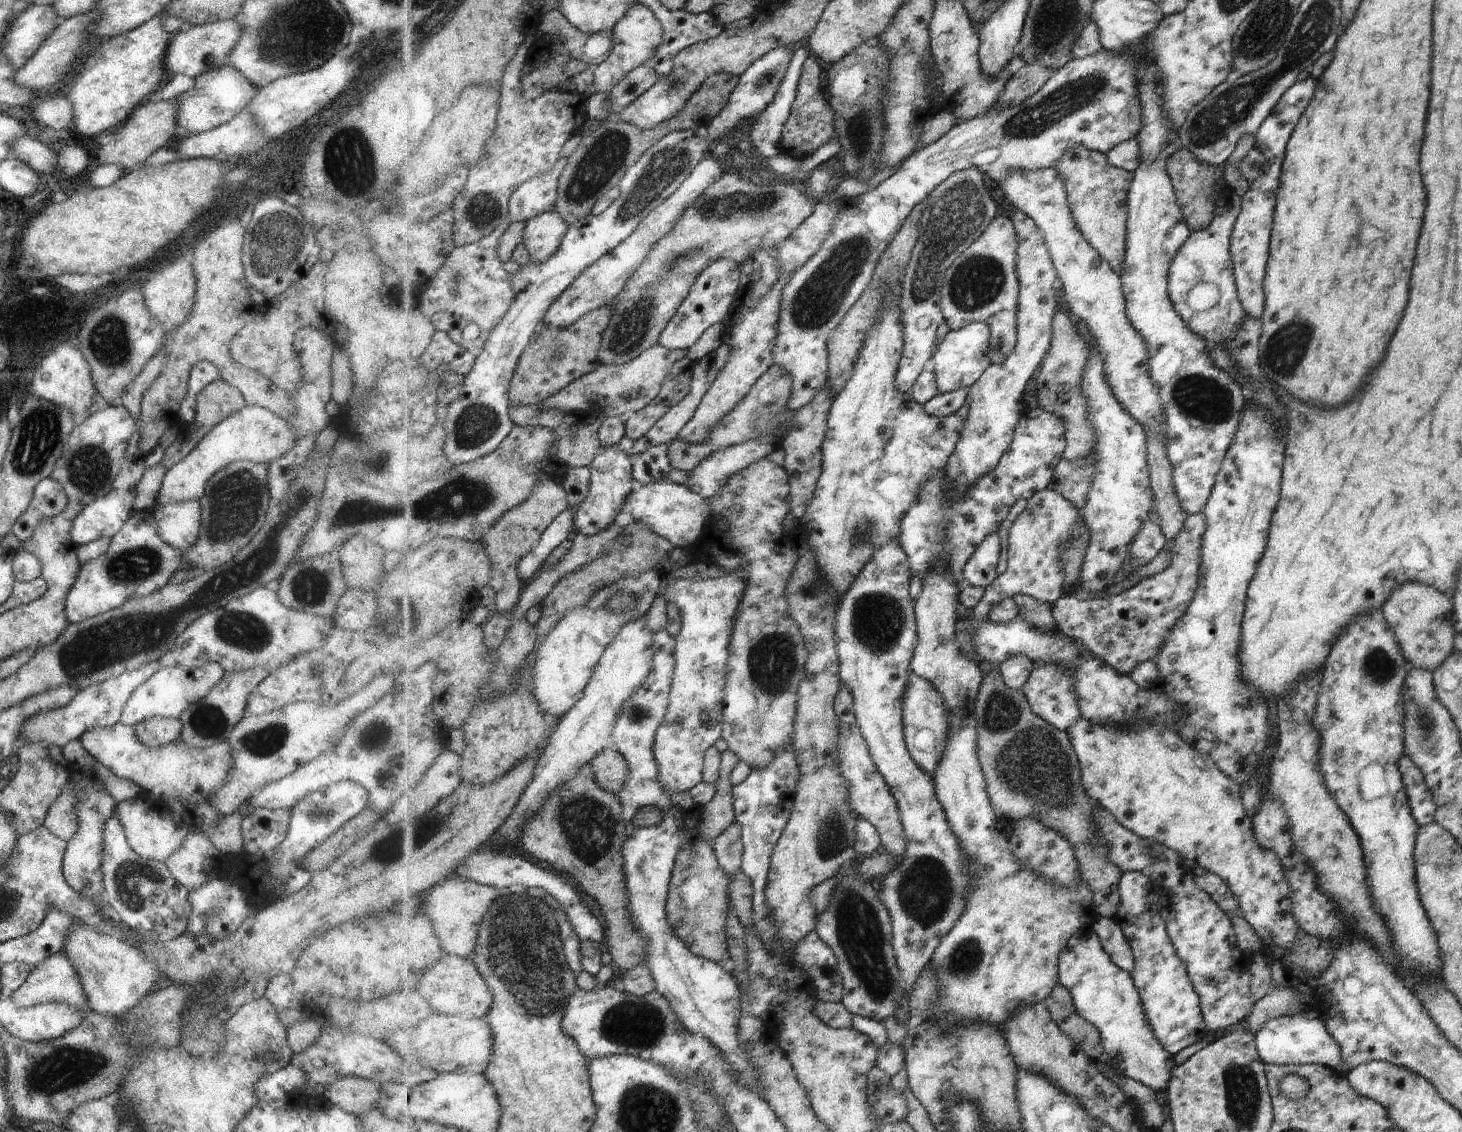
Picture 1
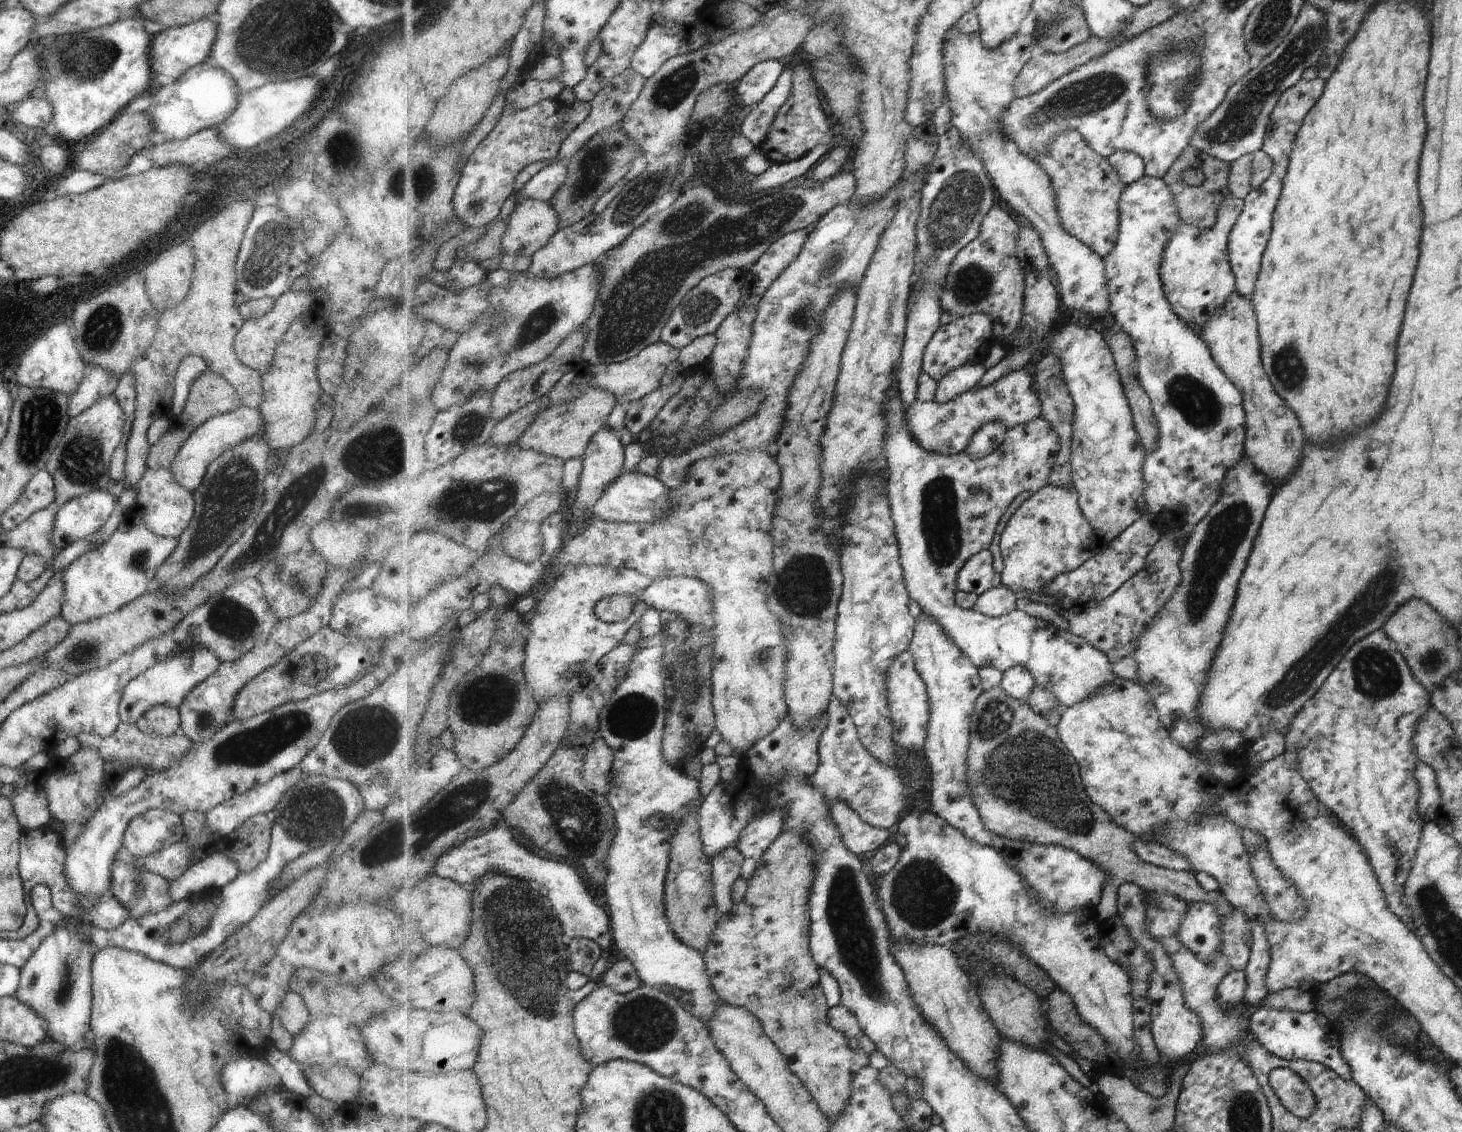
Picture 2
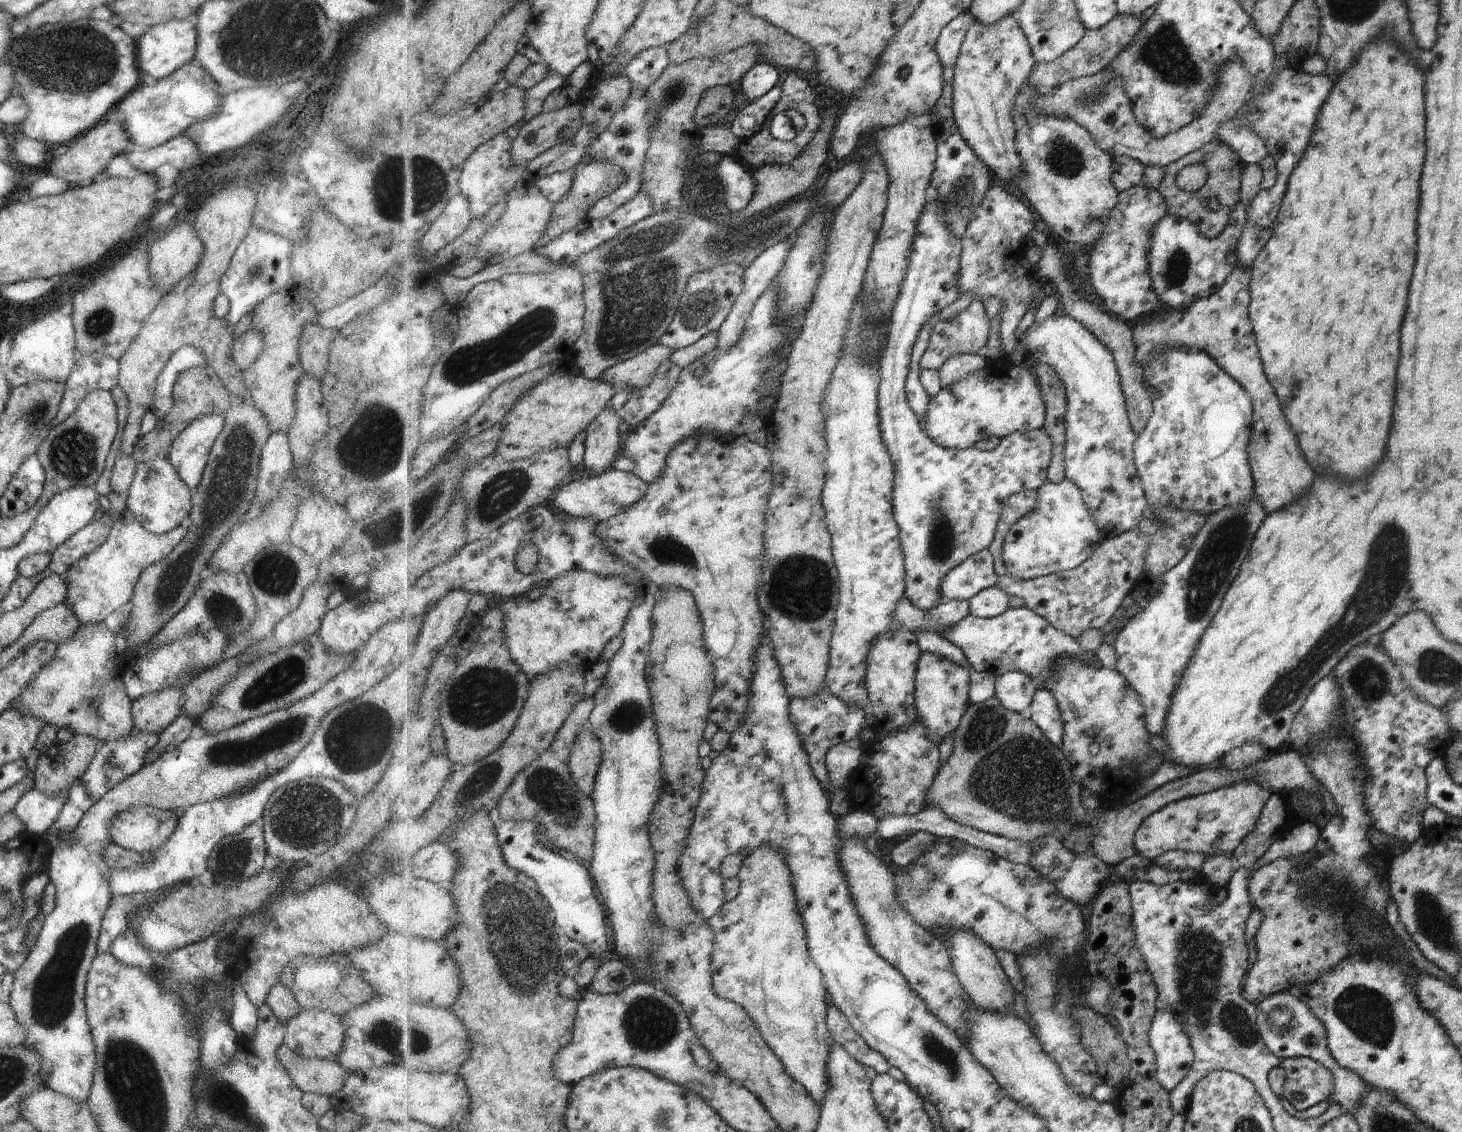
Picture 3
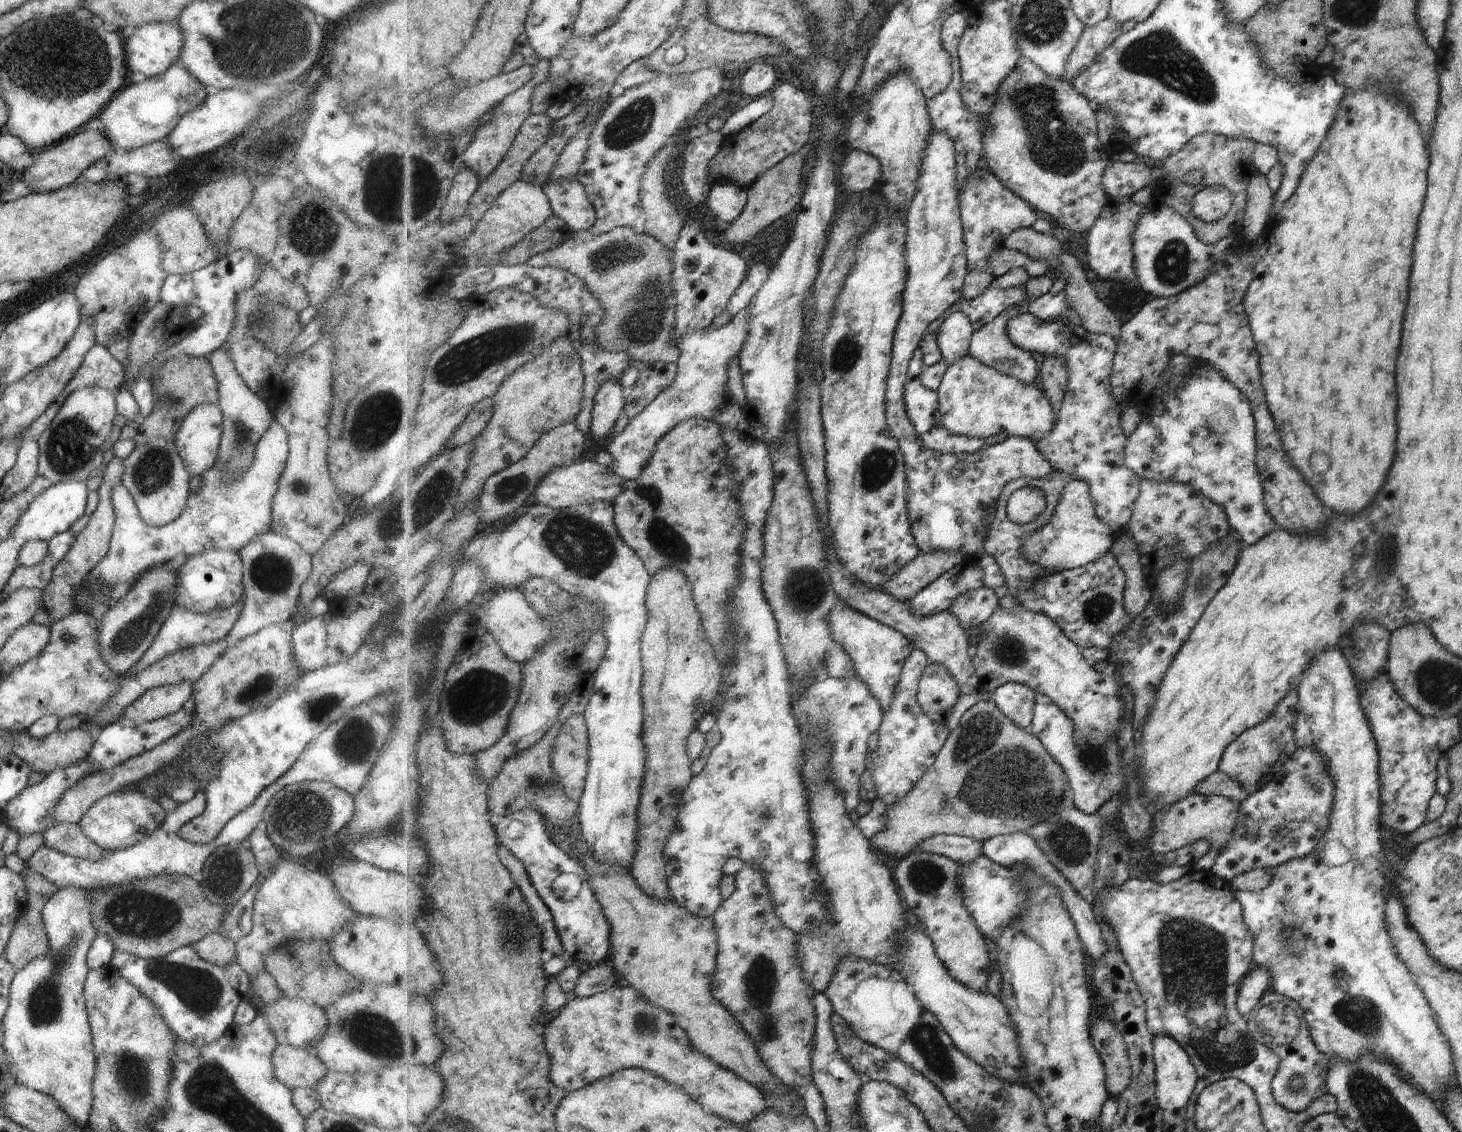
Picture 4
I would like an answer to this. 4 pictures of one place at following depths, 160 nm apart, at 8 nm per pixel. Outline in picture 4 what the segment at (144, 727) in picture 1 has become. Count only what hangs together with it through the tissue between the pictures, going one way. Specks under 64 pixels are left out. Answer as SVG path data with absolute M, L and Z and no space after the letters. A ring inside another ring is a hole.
M187 681L150 688L128 704L122 716L138 723L166 717L182 708L191 691L192 683Z

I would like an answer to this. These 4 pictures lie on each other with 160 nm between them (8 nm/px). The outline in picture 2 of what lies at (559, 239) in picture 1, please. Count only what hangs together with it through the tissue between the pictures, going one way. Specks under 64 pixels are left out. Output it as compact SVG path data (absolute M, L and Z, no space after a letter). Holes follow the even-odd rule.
M525 198L518 200L510 214L509 227L503 236L503 252L533 257L560 231L560 218L549 201Z

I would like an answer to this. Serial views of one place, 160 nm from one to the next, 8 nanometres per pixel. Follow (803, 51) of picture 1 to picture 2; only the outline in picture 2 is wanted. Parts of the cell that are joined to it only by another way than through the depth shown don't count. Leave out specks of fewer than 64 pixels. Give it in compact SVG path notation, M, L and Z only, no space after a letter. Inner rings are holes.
M789 66L785 68L782 77L779 78L776 88L773 88L760 104L751 108L743 119L740 134L753 143L755 150L767 140L767 134L771 130L771 124L775 122L777 114L789 100L793 90L793 70Z

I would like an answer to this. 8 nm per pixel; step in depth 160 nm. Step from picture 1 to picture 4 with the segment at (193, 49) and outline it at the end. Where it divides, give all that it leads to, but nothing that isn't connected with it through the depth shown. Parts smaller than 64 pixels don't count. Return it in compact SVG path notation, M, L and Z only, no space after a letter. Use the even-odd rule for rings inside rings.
M177 20L153 21L140 27L125 39L124 60L128 73L141 72L155 76L177 63L182 47L182 32Z

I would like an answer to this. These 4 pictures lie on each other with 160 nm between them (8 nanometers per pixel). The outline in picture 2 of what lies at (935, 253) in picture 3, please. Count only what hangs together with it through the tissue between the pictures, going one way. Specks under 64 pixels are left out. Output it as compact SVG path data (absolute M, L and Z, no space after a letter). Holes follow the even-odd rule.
M893 380L892 395L885 404L885 458L888 461L888 498L892 506L892 518L896 525L900 545L901 564L909 596L915 600L922 612L929 614L941 624L945 636L957 644L957 648L967 656L977 669L997 668L1001 673L1015 666L1023 666L1031 672L1037 685L1055 694L1057 700L1067 708L1087 700L1095 692L1100 692L1112 681L1119 678L1113 670L1112 660L1089 640L1075 633L1059 629L1055 624L1029 616L1021 610L1014 610L1003 617L989 617L975 609L963 609L957 605L957 576L973 556L989 549L996 537L997 528L1004 513L1011 504L1025 492L1037 493L1049 485L1061 451L1061 440L1055 429L1044 417L1031 424L1021 424L1008 430L1007 440L1001 448L985 458L971 457L967 451L960 454L943 455L929 452L913 436L909 428L908 409L900 399L897 380Z

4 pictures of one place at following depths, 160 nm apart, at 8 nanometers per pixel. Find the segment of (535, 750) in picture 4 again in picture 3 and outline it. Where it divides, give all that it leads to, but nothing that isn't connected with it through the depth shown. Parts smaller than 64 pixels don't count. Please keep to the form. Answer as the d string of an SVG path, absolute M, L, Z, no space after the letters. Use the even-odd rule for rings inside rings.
M585 696L579 704L576 704L572 714L568 716L564 726L558 732L552 746L521 772L503 795L498 806L499 818L505 821L559 824L559 832L555 834L557 838L551 838L553 844L559 848L571 850L579 860L585 860L590 864L595 854L598 819L596 804L592 795L586 795L577 786L570 771L570 758L580 732L591 726L590 716L595 707L594 697ZM557 802L559 802L559 816L557 816Z

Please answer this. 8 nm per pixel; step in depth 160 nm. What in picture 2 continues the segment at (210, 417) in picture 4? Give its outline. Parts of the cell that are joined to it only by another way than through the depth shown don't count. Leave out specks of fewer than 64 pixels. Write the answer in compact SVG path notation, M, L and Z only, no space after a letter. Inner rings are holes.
M240 405L235 411L211 416L203 424L199 424L197 428L193 428L193 431L189 432L189 436L183 440L183 444L175 452L168 470L171 472L173 480L192 494L193 490L201 483L207 464L215 456L219 456L219 452L223 452L226 447L233 446L233 444L254 435L263 435L263 420L255 408Z

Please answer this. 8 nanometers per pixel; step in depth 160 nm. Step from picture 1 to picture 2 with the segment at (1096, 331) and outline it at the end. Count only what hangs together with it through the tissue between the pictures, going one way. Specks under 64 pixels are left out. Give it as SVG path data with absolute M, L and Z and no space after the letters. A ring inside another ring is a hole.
M952 27L944 39L944 74L952 105L952 125L984 162L1002 199L1041 234L1066 308L1091 314L1115 328L1118 323L1116 319L1115 323L1111 322L1110 292L1103 258L1079 238L1065 232L1057 214L1056 193L1048 173L1005 134L1005 114L1017 98L1015 82L1038 51L1035 35L1017 32L1000 48L987 48L979 33L965 35L955 32Z

